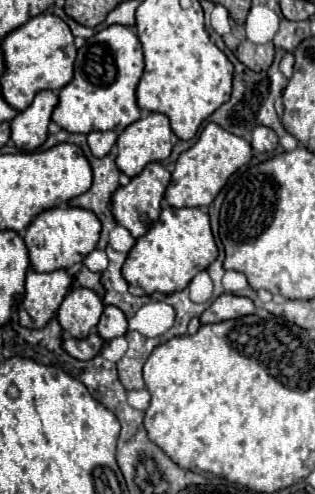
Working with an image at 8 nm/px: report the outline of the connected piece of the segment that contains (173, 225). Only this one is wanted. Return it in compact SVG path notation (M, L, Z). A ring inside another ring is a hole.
M163 208L159 220L147 230L145 236L137 238L135 246L121 268L123 278L129 286L141 288L145 294L181 292L197 272L207 270L215 262L219 250L211 234L209 216L205 208Z

